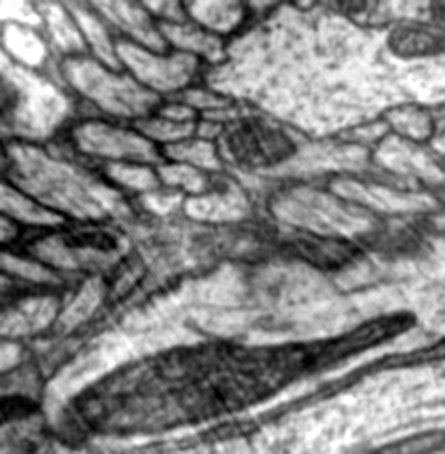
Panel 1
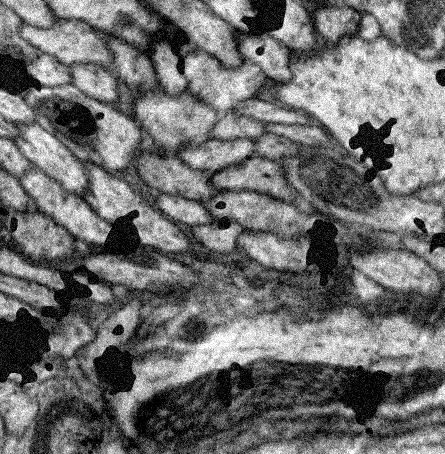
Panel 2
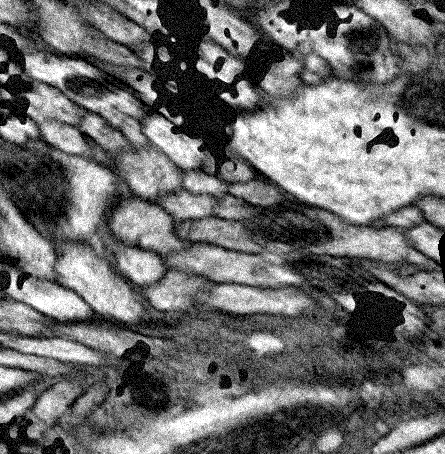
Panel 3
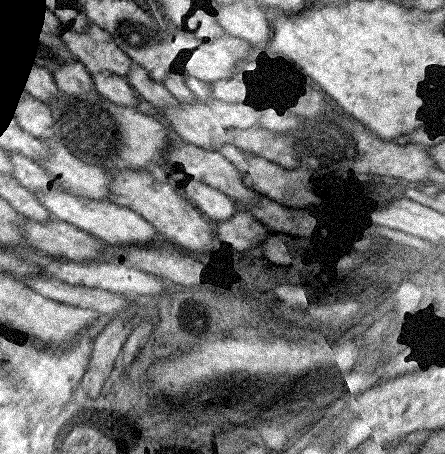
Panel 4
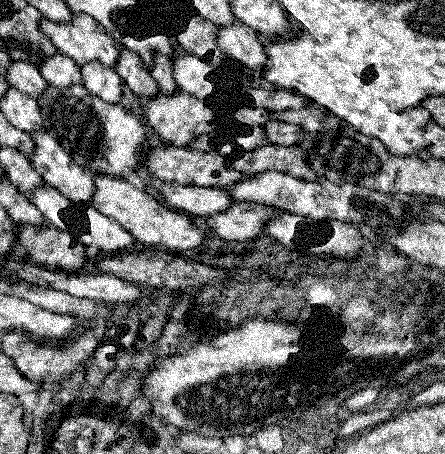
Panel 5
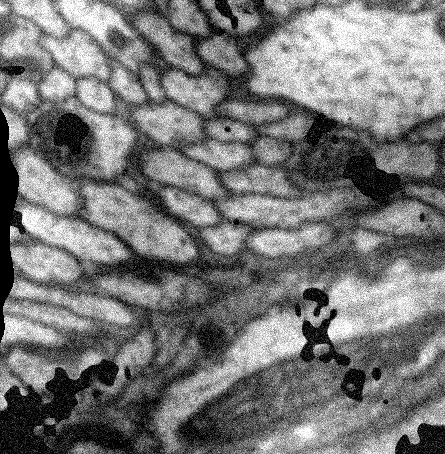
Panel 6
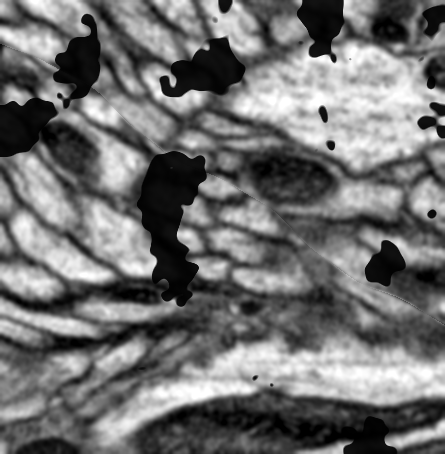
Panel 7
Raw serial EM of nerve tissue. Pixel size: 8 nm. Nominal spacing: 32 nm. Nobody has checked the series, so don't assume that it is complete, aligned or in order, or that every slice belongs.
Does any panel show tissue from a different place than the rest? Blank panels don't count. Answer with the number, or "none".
none

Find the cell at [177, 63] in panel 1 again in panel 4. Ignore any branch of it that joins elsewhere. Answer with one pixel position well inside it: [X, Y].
[210, 63]

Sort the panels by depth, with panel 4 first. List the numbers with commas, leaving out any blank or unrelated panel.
4, 3, 5, 6, 2, 7, 1

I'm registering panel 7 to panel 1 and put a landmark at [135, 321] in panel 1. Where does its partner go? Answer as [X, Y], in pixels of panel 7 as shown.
[192, 369]

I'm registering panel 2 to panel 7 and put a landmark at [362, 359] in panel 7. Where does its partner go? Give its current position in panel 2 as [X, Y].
[362, 328]

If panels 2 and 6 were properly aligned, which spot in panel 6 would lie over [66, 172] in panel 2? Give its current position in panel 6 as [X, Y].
[49, 192]

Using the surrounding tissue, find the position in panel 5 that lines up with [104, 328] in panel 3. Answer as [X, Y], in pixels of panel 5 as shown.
[155, 259]

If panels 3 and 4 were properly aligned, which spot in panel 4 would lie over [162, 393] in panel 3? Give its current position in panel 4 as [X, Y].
[205, 320]

